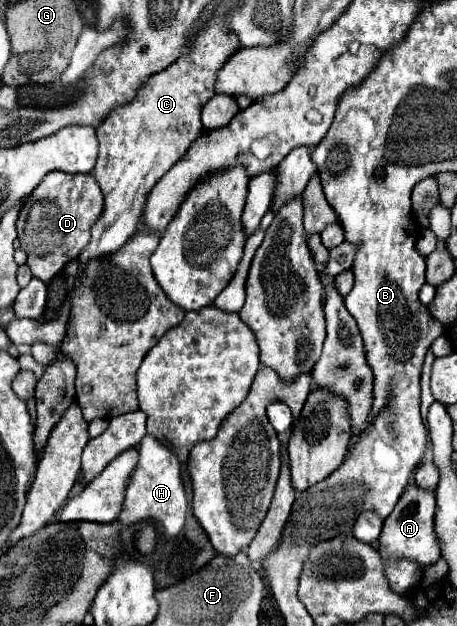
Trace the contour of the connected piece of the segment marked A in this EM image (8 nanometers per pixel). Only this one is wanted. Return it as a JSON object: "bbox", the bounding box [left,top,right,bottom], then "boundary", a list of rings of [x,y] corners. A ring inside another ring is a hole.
{"bbox":[379,484,441,566],"boundary":[[[409,484],[405,494],[399,498],[395,510],[385,520],[379,552],[385,558],[409,558],[419,562],[421,566],[435,564],[441,558],[441,550],[437,546],[437,536],[433,534],[433,518],[435,518],[435,490],[421,490],[417,484]]]}

